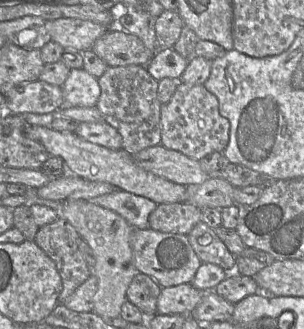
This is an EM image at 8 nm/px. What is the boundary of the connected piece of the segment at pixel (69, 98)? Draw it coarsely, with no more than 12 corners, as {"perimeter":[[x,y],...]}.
{"perimeter":[[83,68],[70,70],[61,108],[96,107],[98,78]]}

